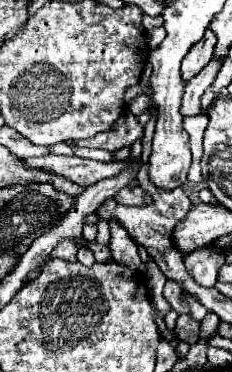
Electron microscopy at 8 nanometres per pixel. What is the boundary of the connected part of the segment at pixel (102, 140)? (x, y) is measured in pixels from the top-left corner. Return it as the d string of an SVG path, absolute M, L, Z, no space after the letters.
M125 111L123 117L119 117L119 123L115 123L115 129L109 129L109 133L99 133L93 139L75 143L83 147L103 147L113 153L121 147L131 147L141 137L143 137L143 125L139 123L137 117L133 117L133 113Z

